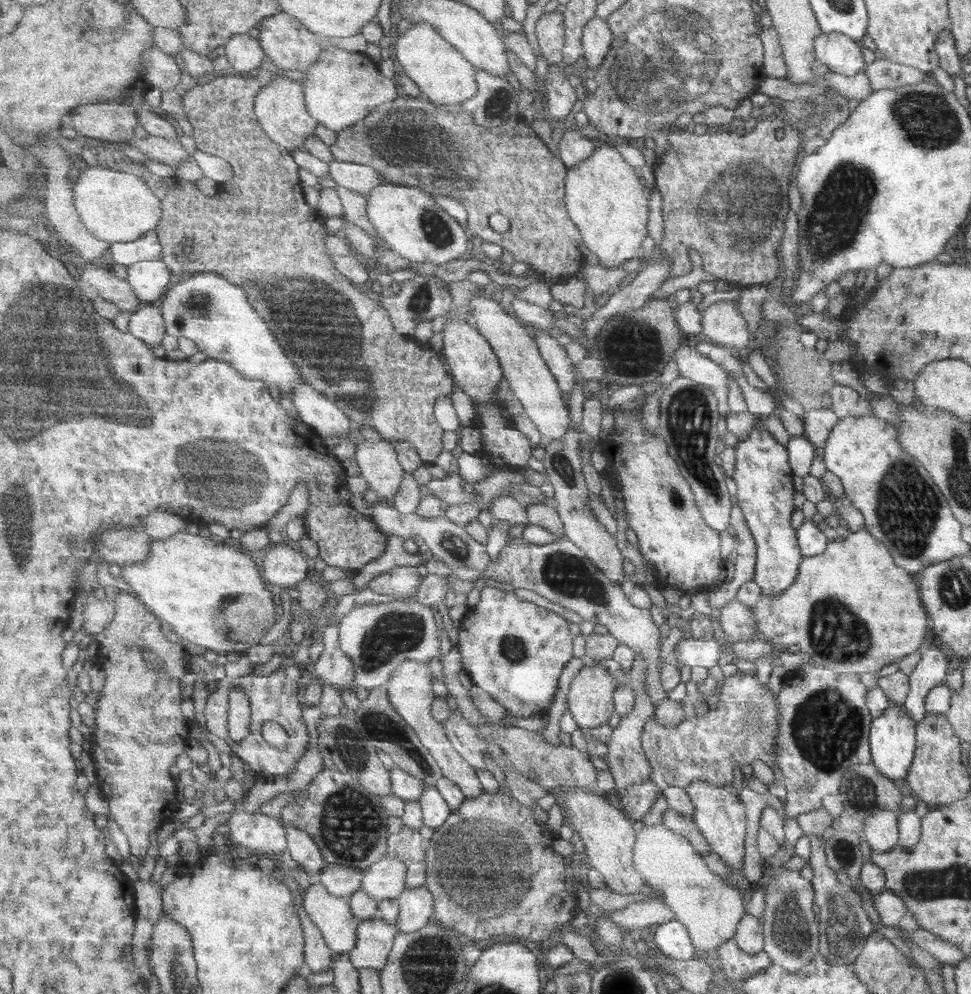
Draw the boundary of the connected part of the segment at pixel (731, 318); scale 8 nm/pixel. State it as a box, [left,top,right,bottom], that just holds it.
[701,301,748,355]

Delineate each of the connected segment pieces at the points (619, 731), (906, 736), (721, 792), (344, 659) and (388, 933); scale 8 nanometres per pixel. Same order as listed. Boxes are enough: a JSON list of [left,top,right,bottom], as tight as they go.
[[605,655,656,791],[864,686,914,780],[686,780,746,870],[311,624,356,688],[348,918,399,971]]

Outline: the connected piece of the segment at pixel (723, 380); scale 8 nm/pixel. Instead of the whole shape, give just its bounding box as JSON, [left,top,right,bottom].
[674,347,727,418]

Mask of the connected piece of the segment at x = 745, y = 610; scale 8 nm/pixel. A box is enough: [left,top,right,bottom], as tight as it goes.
[715,597,756,643]

